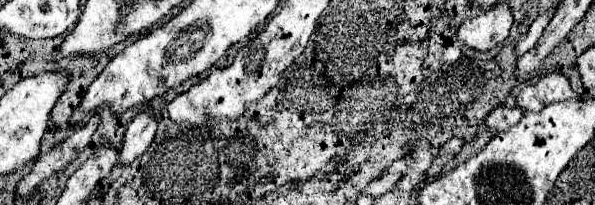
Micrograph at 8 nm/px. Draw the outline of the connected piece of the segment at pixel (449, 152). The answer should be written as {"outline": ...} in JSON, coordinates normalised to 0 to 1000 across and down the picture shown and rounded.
{"outline":[[[756,678],[756,688],[750,688],[743,717],[739,717],[739,737],[736,737],[736,756],[726,776],[726,805],[723,805],[723,824],[716,834],[716,863],[736,863],[739,854],[739,834],[743,834],[743,815],[773,737],[773,717],[780,707],[780,688],[776,678]]]}

